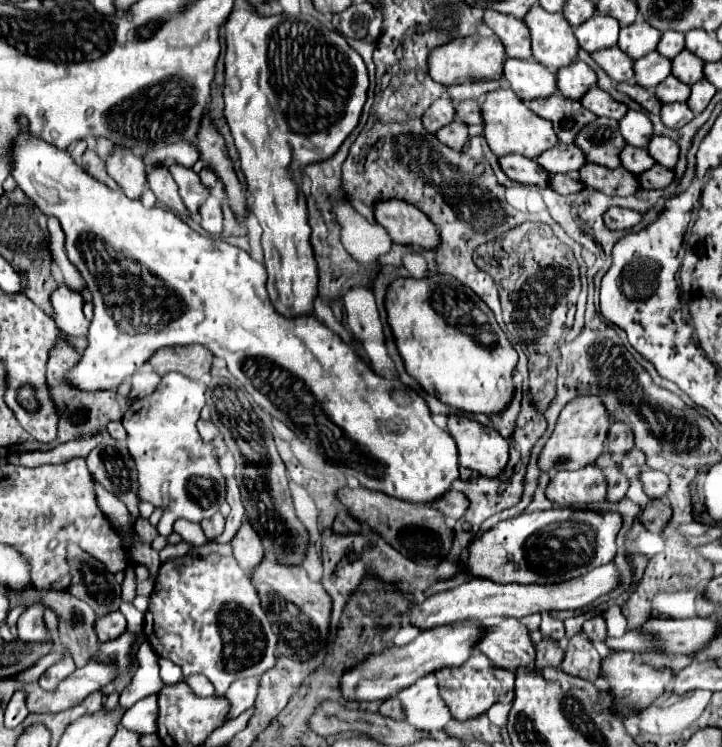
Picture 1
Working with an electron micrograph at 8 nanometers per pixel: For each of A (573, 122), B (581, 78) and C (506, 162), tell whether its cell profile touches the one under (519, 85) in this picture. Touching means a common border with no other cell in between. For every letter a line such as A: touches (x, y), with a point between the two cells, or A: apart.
A: touches (541, 97)
B: touches (556, 82)
C: apart

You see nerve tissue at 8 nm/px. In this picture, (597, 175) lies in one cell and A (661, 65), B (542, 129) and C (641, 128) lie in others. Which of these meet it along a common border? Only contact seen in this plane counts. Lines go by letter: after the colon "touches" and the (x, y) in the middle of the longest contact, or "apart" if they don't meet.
A: apart
B: apart
C: apart

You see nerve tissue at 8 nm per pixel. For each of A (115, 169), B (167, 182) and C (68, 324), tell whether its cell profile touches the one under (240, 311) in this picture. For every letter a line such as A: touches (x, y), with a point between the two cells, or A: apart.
A: touches (128, 197)
B: touches (164, 207)
C: touches (88, 328)

